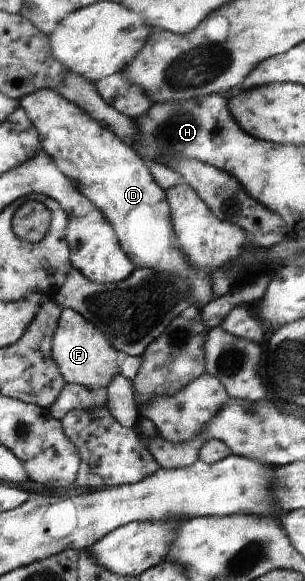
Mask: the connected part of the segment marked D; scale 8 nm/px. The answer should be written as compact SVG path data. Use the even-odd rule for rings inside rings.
M52 88L34 92L34 94L26 96L22 102L34 122L34 126L40 132L44 149L53 157L56 164L59 164L60 170L72 178L74 184L106 214L108 220L112 222L112 226L116 228L124 248L138 268L152 268L156 272L168 272L174 276L182 276L192 286L192 300L204 305L210 304L210 300L214 296L214 286L208 284L208 280L204 280L198 266L184 252L175 229L167 190L156 180L147 160L137 149L128 140L116 136L116 132L104 128L104 124L100 120L92 118L92 114L88 114L80 104L64 98L60 92L56 92Z

